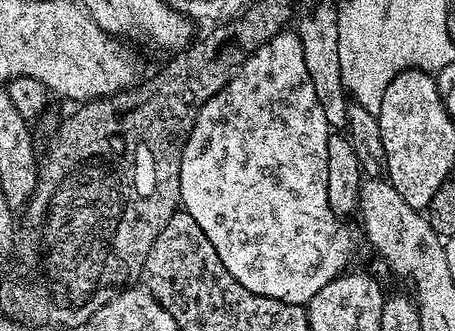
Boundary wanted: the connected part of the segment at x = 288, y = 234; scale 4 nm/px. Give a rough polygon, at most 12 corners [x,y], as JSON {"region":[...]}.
{"region":[[299,34],[206,105],[180,202],[250,293],[349,270]]}

